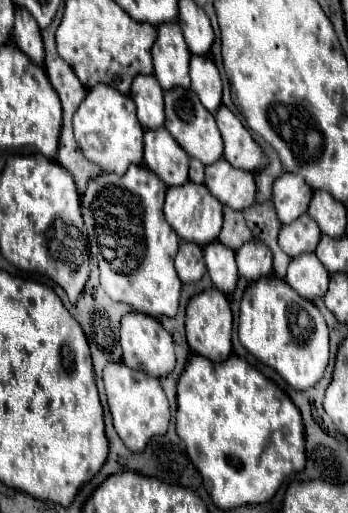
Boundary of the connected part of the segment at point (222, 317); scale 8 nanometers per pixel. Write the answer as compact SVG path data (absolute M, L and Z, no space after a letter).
M216 287L190 297L186 307L186 339L194 353L204 355L210 361L224 361L232 353L232 311L228 297Z

